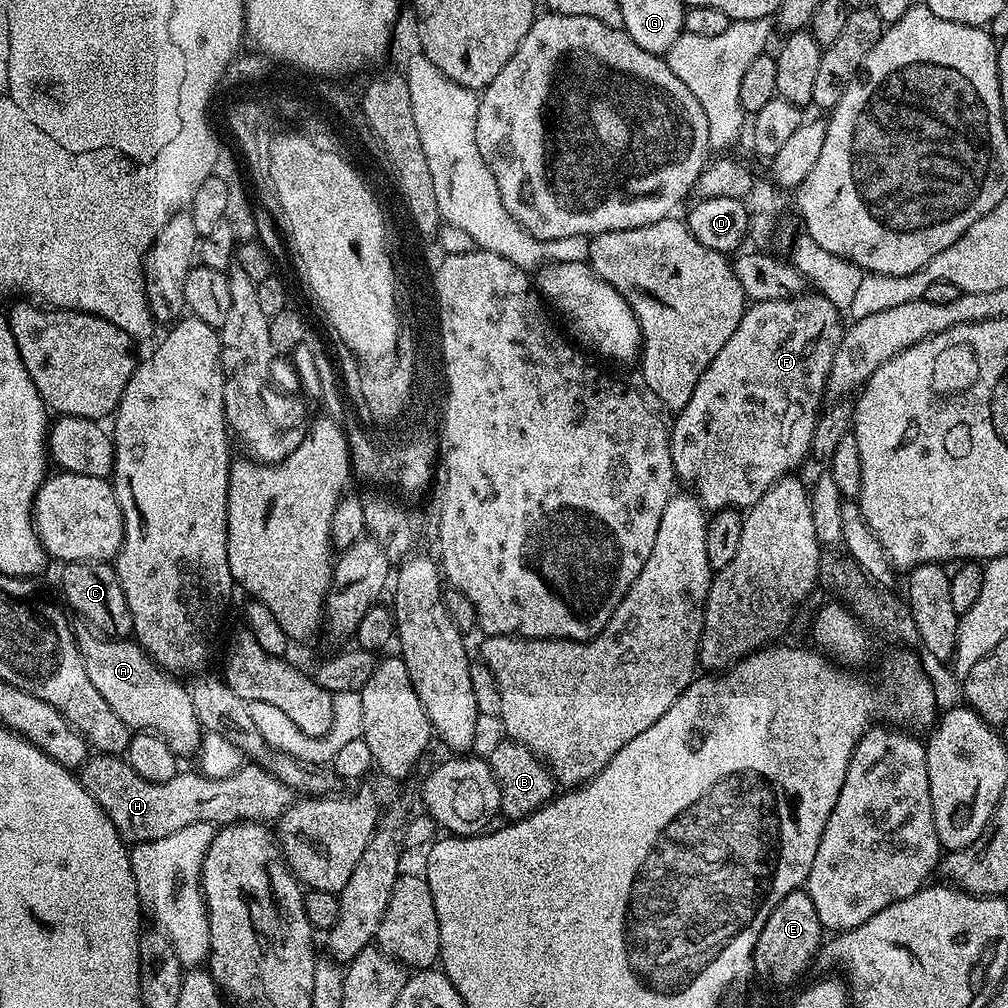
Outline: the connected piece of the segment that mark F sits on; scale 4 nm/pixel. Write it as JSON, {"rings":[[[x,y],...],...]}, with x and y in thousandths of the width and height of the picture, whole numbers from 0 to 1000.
{"rings":[[[795,292],[787,294],[785,298],[752,298],[745,304],[739,305],[736,319],[732,319],[732,327],[724,331],[724,339],[712,347],[708,359],[700,363],[696,375],[692,375],[692,383],[688,383],[688,391],[685,391],[685,399],[675,409],[670,410],[665,421],[665,450],[669,458],[669,466],[676,477],[684,480],[686,487],[691,496],[702,506],[713,506],[725,504],[727,506],[741,506],[747,504],[760,490],[760,486],[767,484],[777,472],[789,469],[790,463],[799,455],[803,455],[806,447],[806,432],[809,429],[812,410],[814,408],[819,386],[821,384],[821,372],[824,367],[824,360],[827,359],[828,348],[831,347],[835,322],[833,323],[834,307],[827,304],[816,292],[806,292],[802,294]]]}

